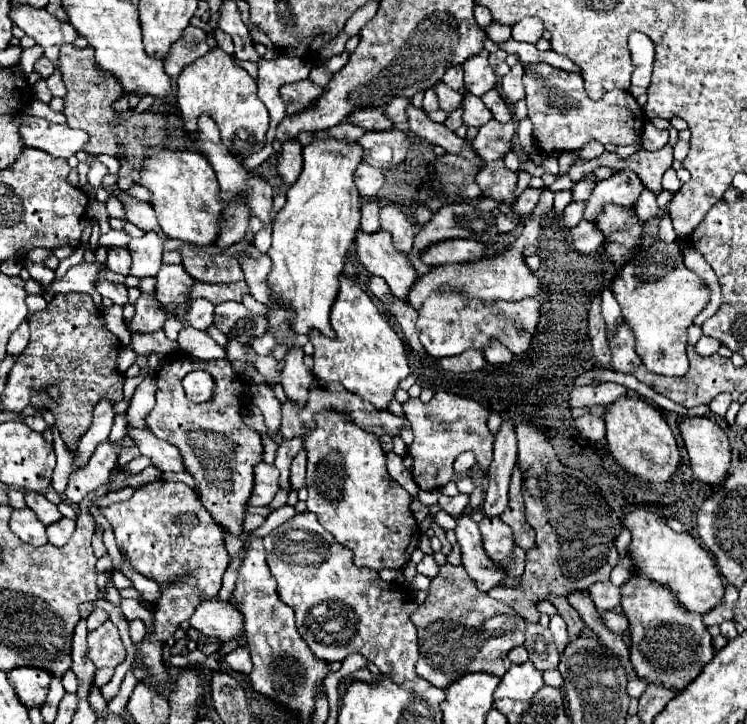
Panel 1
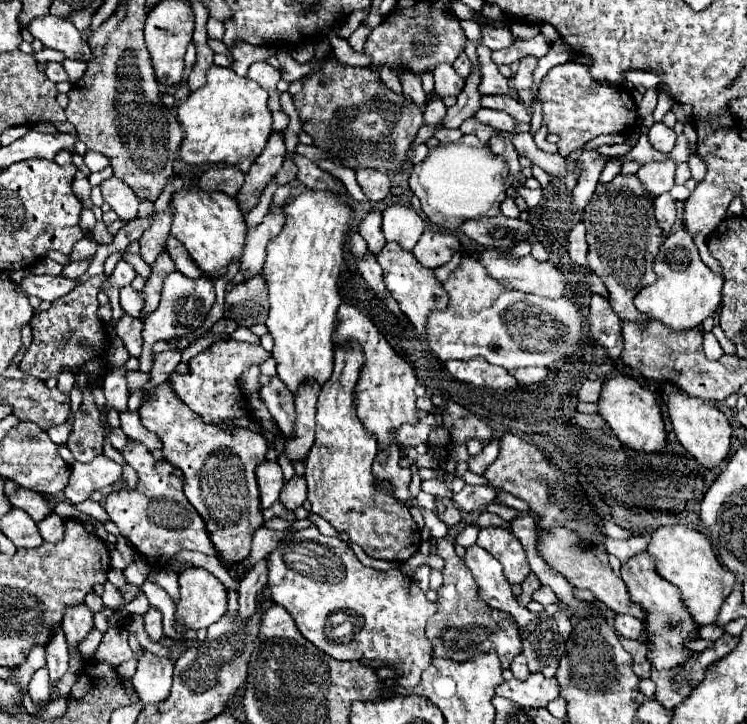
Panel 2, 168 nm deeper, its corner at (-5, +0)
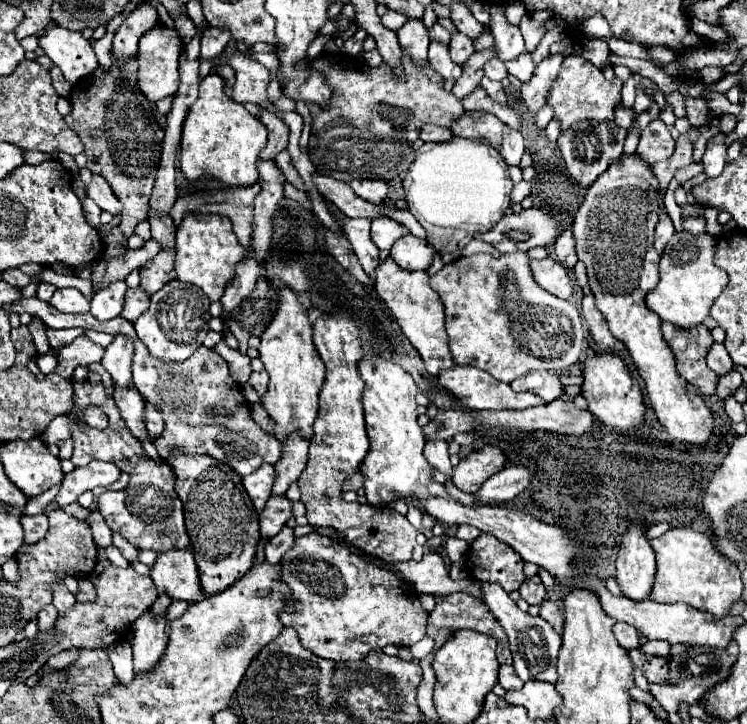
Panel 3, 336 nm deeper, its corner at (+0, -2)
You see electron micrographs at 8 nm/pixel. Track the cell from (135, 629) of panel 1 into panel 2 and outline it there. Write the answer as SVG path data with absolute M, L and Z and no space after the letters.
M150 608L146 614L144 614L144 628L146 628L146 632L148 632L148 636L152 638L152 640L160 640L162 638L162 614L160 614L160 610L156 610L156 608Z

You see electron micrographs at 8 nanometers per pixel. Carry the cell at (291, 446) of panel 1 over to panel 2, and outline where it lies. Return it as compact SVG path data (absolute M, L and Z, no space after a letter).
M274 376L270 380L270 384L262 386L260 396L266 404L266 408L270 410L272 418L276 420L276 424L280 426L282 434L286 438L290 438L294 434L294 420L296 420L296 412L294 412L294 394L286 388L286 384Z

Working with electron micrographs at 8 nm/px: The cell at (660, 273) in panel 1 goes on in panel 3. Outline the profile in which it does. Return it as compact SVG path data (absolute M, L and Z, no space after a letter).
M675 232L673 236L675 238L669 240L661 256L661 264L659 264L661 280L657 288L653 288L647 294L647 306L653 312L657 312L665 322L673 322L677 326L689 328L701 324L709 316L709 310L717 300L717 296L725 290L729 276L725 270L713 264L713 256L717 250L717 236L711 236L707 232L699 236L689 232Z

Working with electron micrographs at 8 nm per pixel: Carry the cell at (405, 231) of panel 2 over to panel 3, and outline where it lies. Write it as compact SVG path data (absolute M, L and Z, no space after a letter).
M387 216L377 218L377 220L371 222L371 240L379 250L389 250L393 246L393 242L397 238L401 238L403 234L407 234L407 232L409 230L403 224L395 222Z

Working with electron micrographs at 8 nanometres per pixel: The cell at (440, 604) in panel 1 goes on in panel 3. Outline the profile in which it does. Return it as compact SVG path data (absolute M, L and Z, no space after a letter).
M447 594L447 596L435 596L437 604L435 604L435 610L429 614L429 622L427 622L427 636L435 640L435 646L433 646L433 652L439 650L447 638L461 630L461 628L471 628L471 630L477 630L477 632L483 632L483 634L489 634L497 640L497 660L499 664L511 664L511 654L509 654L509 642L505 638L505 632L501 630L501 624L493 618L493 614L489 612L489 608L485 606L485 602L469 596L469 594Z

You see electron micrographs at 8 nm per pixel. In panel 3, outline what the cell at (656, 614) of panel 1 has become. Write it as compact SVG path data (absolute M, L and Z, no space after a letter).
M631 524L617 554L617 582L625 596L643 600L655 578L655 552L645 536L645 524Z

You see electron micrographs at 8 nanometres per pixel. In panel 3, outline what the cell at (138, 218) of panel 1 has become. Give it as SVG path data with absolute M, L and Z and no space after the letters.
M93 174L85 192L101 210L111 212L113 216L121 212L121 202L117 202L117 198L113 198L113 190L109 190L109 184L99 174Z

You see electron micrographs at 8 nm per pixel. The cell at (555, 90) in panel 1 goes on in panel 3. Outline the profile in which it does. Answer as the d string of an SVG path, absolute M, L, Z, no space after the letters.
M571 54L565 58L559 76L551 86L547 104L553 106L555 118L561 120L561 130L567 130L573 122L581 122L581 120L605 122L605 120L613 120L615 104L621 100L621 86L623 80L619 78L607 80L603 72L597 66L593 66L589 60L581 58L579 54Z

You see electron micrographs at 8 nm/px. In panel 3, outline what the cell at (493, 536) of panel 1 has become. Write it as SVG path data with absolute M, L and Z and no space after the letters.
M481 534L475 542L471 542L467 562L475 580L501 584L505 592L519 590L525 580L521 556L511 546L505 546L487 534Z

